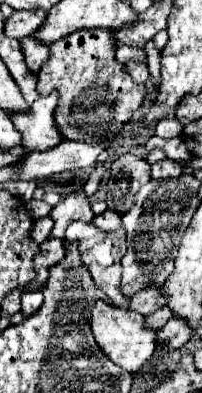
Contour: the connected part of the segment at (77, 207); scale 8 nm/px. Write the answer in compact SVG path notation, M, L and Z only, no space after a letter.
M73 186L75 192L67 194L63 200L59 200L59 204L51 210L51 218L55 220L55 226L53 226L53 236L59 236L59 238L65 238L65 228L75 222L75 220L81 220L81 222L91 222L93 220L93 212L91 212L91 204L83 192L81 186Z

